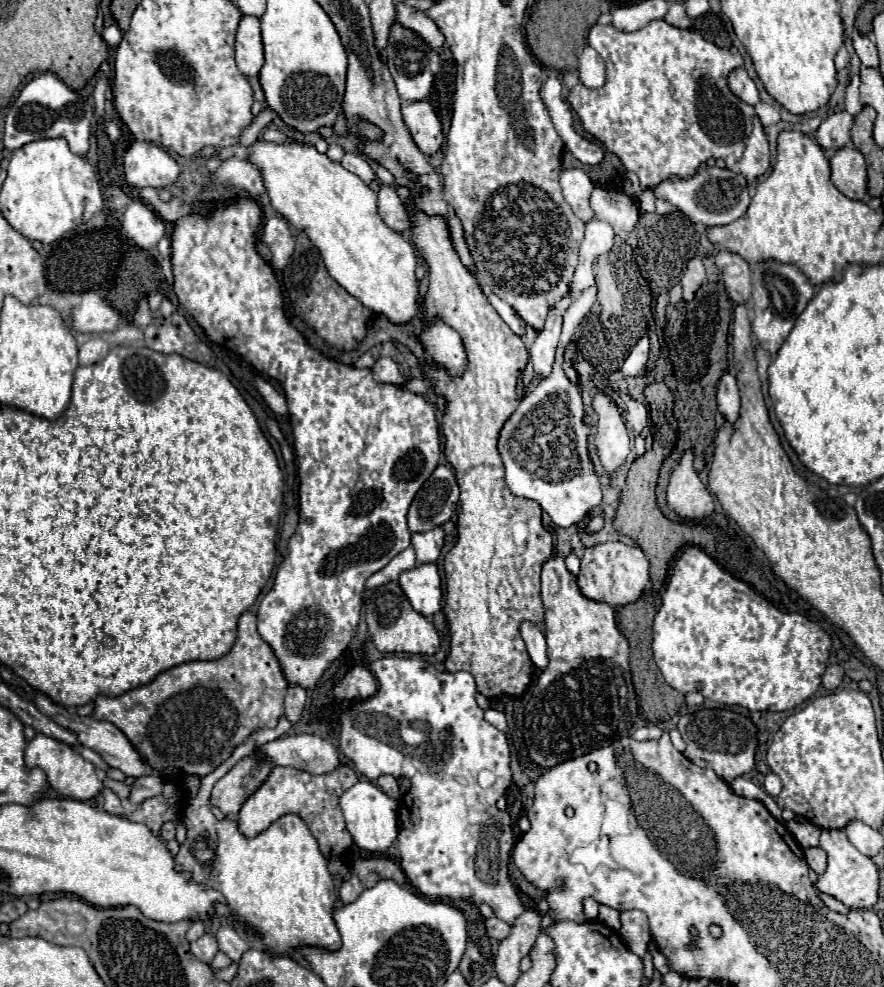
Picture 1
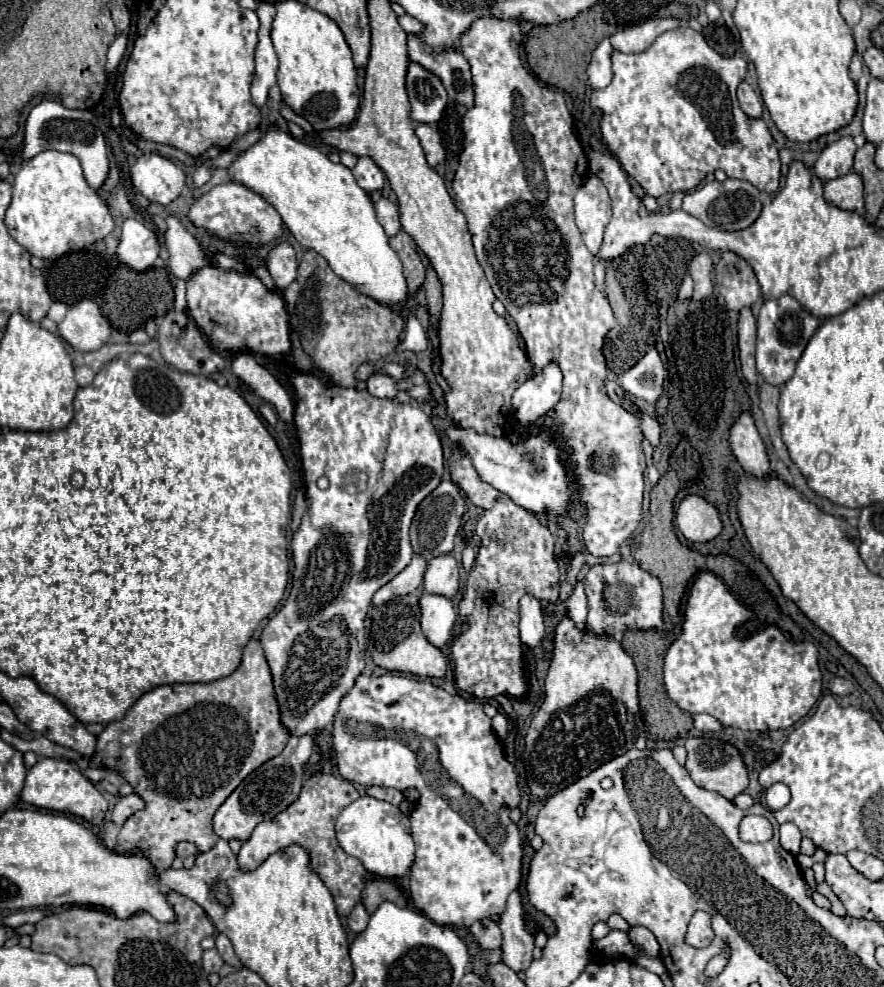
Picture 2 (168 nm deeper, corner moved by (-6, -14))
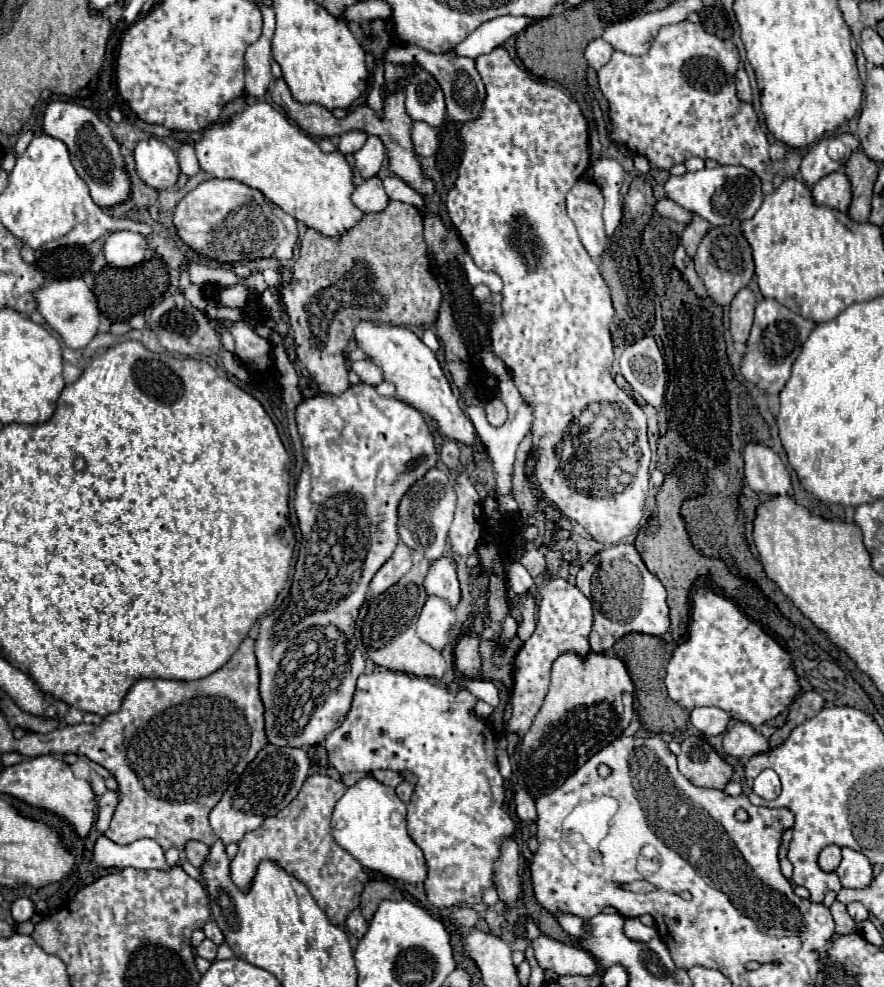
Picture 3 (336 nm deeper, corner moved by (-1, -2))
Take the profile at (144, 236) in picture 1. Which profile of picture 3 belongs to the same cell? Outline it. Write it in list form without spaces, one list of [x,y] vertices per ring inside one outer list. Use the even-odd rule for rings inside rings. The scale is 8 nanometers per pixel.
[[[115,231],[107,237],[103,245],[103,257],[111,267],[129,269],[145,259],[147,241],[141,233]]]

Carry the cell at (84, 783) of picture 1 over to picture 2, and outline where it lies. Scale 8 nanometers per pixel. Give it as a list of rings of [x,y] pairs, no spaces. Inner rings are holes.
[[[40,757],[40,761],[28,769],[26,783],[24,783],[20,797],[22,797],[22,801],[36,805],[40,809],[78,815],[78,817],[90,821],[92,825],[100,825],[108,811],[108,803],[106,803],[104,795],[98,791],[98,787],[90,779],[86,779],[74,763],[70,763],[66,759]]]

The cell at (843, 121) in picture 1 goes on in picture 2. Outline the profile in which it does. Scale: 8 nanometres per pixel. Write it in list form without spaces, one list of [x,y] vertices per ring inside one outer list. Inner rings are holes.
[[[840,137],[838,141],[824,147],[824,151],[820,153],[820,157],[818,157],[816,165],[814,165],[814,173],[822,181],[842,177],[842,175],[852,171],[854,153],[856,153],[854,139],[852,137]]]

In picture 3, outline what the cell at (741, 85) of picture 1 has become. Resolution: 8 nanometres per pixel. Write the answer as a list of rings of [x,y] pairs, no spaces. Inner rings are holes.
[[[743,67],[737,71],[735,81],[737,81],[737,97],[739,97],[741,101],[752,102],[752,88],[749,77],[747,77],[747,73],[745,73]]]

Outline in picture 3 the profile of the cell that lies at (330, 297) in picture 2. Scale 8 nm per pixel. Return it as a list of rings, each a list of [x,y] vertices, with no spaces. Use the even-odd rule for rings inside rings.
[[[391,201],[385,211],[363,215],[357,227],[351,227],[337,237],[327,237],[319,231],[307,229],[299,243],[299,259],[293,267],[293,279],[289,285],[281,287],[281,299],[289,313],[297,357],[313,381],[313,387],[303,389],[303,399],[323,393],[341,395],[349,389],[351,383],[347,379],[345,345],[353,337],[353,329],[361,319],[415,327],[427,327],[437,321],[443,293],[437,277],[431,271],[429,253],[423,239],[423,215],[413,205]]]

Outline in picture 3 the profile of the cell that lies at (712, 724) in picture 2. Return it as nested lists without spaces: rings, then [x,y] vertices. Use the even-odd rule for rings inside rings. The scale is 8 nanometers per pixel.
[[[699,707],[691,711],[691,725],[707,737],[721,735],[727,729],[729,719],[731,717],[723,709],[717,709],[717,707]]]

